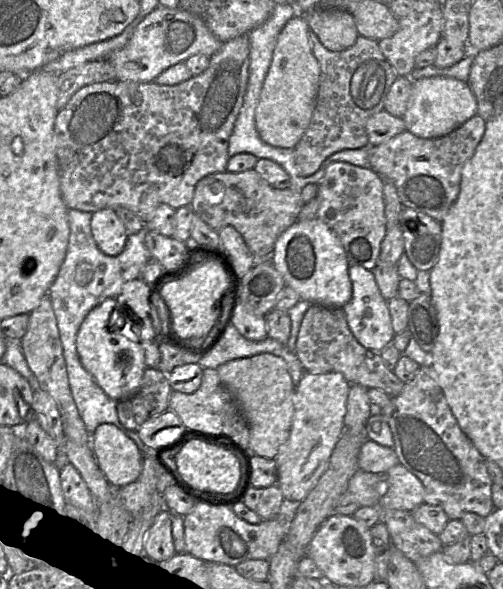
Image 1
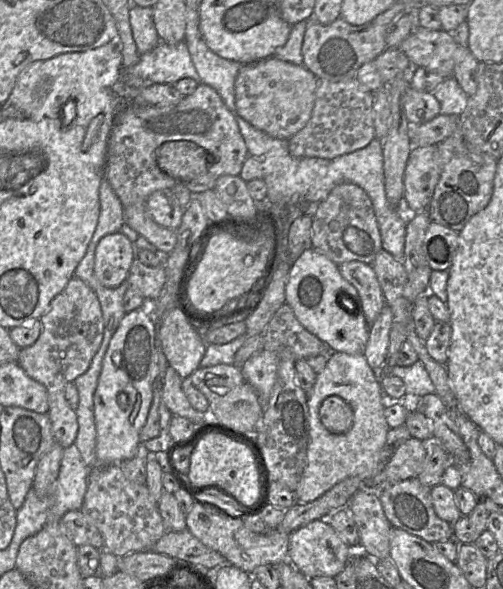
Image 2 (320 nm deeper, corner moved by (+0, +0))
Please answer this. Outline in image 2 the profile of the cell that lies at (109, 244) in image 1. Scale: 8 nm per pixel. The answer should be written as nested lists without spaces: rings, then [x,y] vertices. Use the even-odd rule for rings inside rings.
[[[121,232],[104,236],[95,251],[94,274],[106,288],[117,288],[128,279],[137,250]]]

